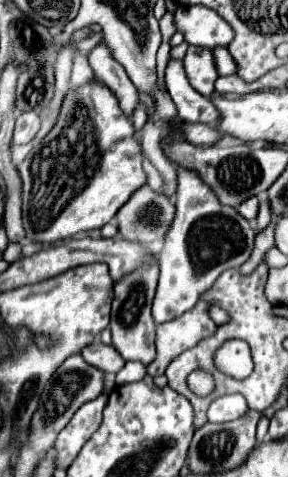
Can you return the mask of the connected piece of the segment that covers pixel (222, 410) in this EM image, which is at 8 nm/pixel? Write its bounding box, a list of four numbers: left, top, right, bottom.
[212,394,250,422]

